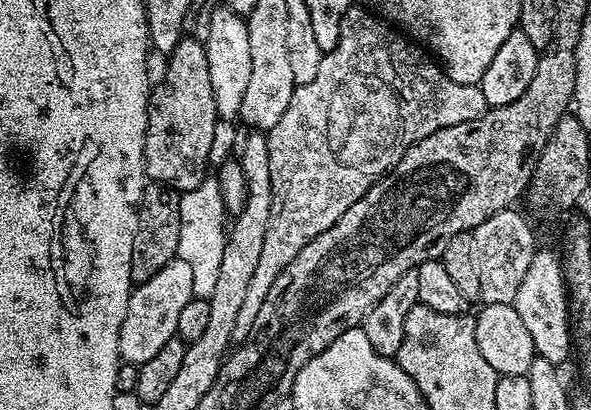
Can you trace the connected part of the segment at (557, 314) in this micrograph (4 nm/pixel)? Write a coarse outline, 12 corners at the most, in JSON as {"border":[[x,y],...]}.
{"border":[[535,251],[513,302],[535,353],[570,356],[559,257]]}

